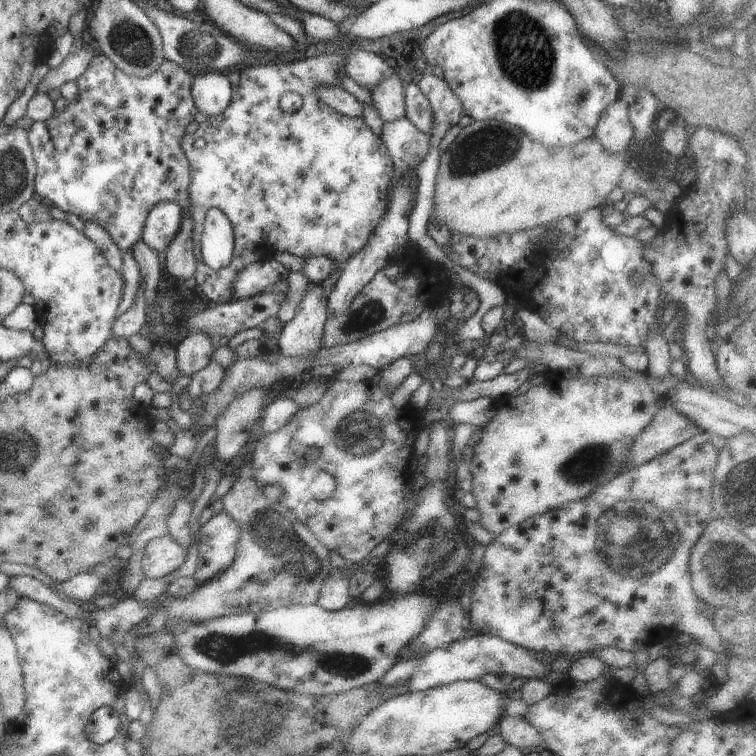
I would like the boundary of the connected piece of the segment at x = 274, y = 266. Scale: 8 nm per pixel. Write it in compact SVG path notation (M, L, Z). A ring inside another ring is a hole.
M274 256L263 261L254 261L238 273L233 280L232 290L235 300L247 299L252 295L265 292L276 282L288 278L290 270L286 269Z

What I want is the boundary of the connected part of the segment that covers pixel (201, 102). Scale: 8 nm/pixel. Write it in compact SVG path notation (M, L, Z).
M222 71L205 72L193 77L192 91L197 109L216 116L230 104L233 85Z

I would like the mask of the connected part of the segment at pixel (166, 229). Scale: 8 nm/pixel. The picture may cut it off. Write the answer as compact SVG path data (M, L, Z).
M176 201L155 204L148 213L143 230L143 241L152 250L162 252L179 231L183 219L183 206Z

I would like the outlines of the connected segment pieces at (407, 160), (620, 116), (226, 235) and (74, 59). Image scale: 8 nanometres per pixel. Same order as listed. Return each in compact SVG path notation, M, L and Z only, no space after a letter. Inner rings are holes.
M402 117L383 124L382 138L389 157L398 170L416 169L430 148L430 133L422 132L409 118Z
M620 99L611 102L602 112L595 126L595 137L609 153L623 151L630 144L634 127L629 105Z
M218 207L209 208L201 238L204 262L214 270L224 268L232 260L234 247L233 224Z
M79 39L63 62L48 71L37 85L36 92L48 94L47 92L58 89L65 82L75 81L88 68L97 52L98 50L89 50L88 46L84 47Z

